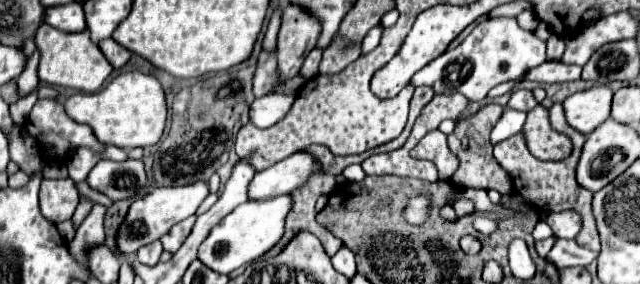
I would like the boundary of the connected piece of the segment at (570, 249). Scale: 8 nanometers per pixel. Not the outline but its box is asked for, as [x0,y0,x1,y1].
[547,240,599,268]

